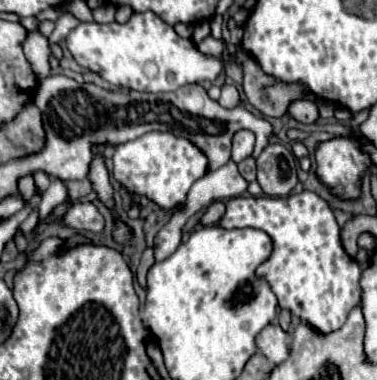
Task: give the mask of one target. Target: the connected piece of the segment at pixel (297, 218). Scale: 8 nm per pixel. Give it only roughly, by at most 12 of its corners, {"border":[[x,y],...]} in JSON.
{"border":[[313,191],[227,201],[253,227],[281,309],[323,335],[359,305],[361,267]]}

